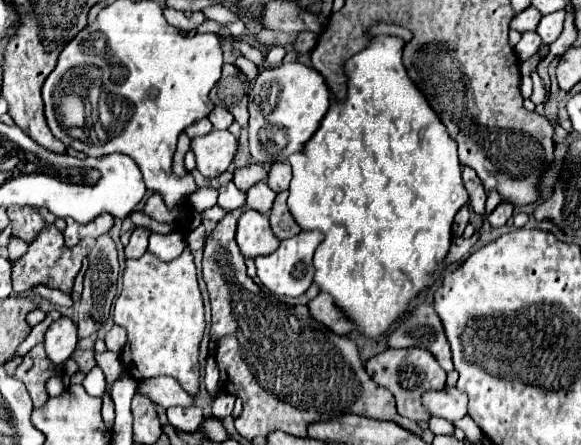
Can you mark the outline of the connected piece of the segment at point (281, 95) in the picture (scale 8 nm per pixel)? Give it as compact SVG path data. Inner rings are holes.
M282 63L274 69L264 69L248 91L250 111L250 153L258 163L272 165L286 161L288 155L300 151L314 135L322 117L330 107L330 89L316 69L304 63Z

